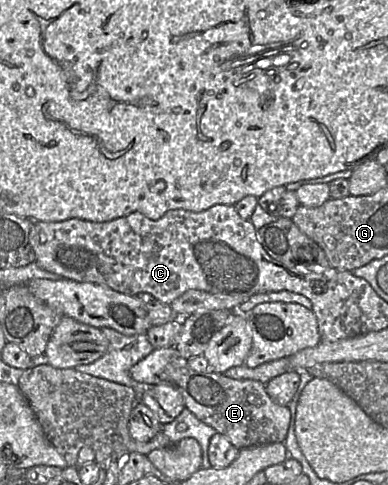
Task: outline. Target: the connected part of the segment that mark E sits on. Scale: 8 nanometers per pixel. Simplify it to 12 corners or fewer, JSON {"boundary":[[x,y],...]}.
{"boundary":[[173,347],[130,370],[164,384],[239,450],[284,442],[291,412],[266,384],[199,372]]}

